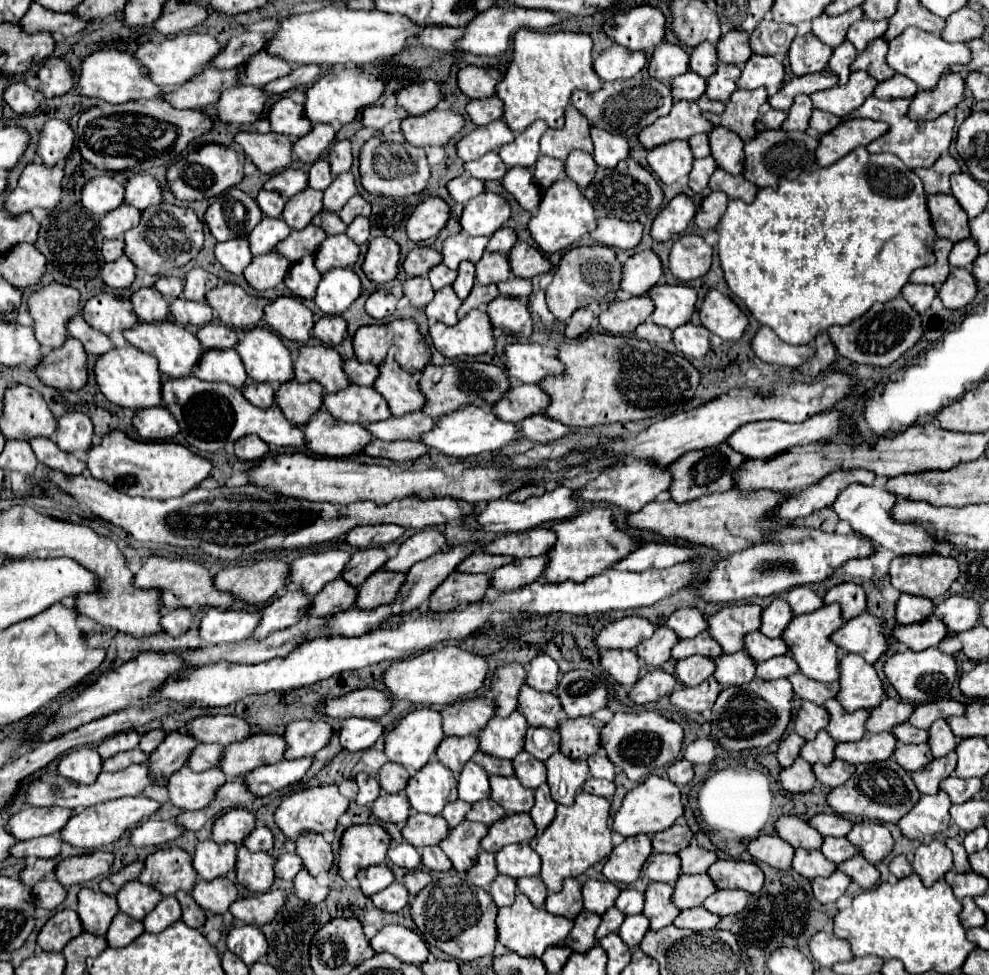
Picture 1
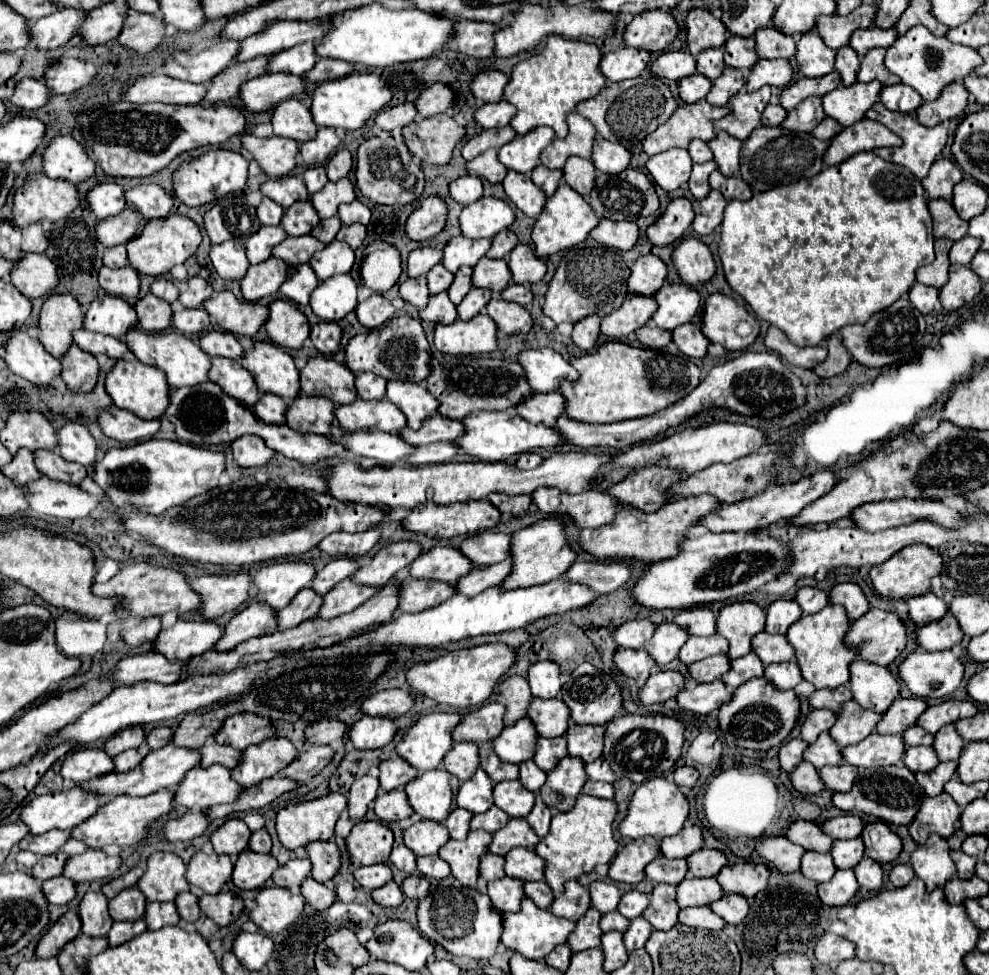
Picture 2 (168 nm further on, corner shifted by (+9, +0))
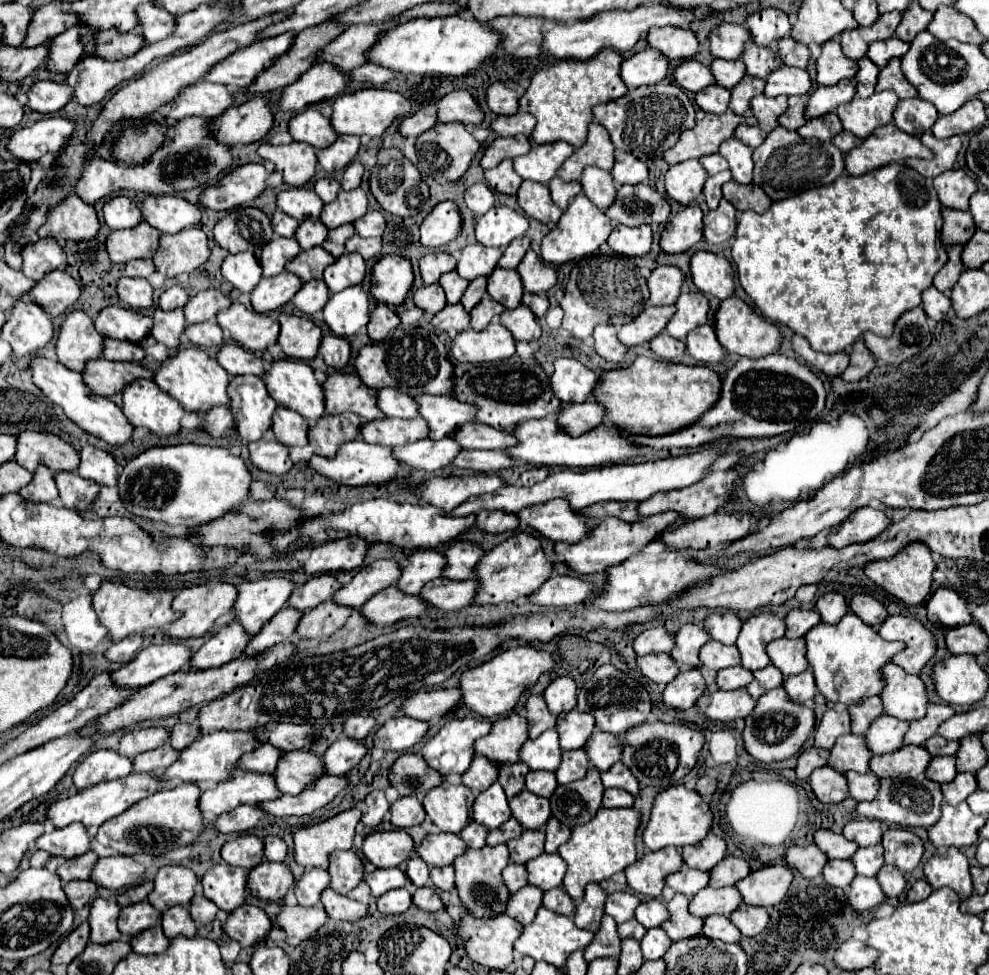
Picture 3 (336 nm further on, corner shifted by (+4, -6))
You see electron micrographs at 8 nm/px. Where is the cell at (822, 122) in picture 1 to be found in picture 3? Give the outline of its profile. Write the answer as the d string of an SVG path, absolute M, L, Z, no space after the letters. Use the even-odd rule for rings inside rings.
M840 132L838 136L832 138L832 142L836 142L836 146L838 146L844 154L848 154L848 152L856 146L856 138L852 138L852 134L848 134L848 132Z

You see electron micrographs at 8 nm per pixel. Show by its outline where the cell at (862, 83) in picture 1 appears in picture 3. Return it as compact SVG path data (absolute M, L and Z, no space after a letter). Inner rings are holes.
M886 90L866 100L854 98L850 104L840 106L836 114L842 120L844 130L862 140L862 138L868 138L876 128L892 122L892 114L898 106L898 100L900 98L896 98L896 94Z

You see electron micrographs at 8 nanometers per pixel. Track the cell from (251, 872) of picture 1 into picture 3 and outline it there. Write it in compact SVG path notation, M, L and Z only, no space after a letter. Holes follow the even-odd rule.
M268 860L252 868L248 876L250 894L268 902L280 902L292 884L294 878L290 868L286 864L274 864Z

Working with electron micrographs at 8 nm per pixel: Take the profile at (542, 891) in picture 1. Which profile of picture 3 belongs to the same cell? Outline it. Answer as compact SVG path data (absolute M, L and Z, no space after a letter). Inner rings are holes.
M562 886L544 892L544 906L558 914L568 916L568 918L574 916L574 908L576 908L576 904L572 902L572 898L566 894L566 890Z

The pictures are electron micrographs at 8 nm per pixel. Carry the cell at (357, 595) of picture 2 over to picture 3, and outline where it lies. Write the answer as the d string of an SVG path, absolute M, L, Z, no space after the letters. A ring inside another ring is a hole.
M332 600L322 602L320 606L304 612L296 626L296 634L300 640L324 640L330 638L334 632L338 632L348 616L352 614L352 608L348 606L338 606Z

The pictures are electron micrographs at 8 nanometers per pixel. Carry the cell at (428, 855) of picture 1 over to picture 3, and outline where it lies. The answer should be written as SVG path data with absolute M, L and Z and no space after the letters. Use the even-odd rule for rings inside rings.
M452 866L432 868L430 870L430 880L438 890L452 890L454 888L454 870L452 870Z

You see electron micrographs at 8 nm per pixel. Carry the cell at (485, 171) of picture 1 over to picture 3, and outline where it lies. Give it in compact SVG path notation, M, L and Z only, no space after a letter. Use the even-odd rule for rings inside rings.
M504 160L500 166L486 170L486 180L492 190L502 194L516 194L522 184L522 178L512 168L512 160Z

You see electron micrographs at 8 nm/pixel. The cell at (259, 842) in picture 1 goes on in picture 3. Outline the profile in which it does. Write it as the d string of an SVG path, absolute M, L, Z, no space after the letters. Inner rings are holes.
M266 836L264 838L264 852L268 862L284 862L288 856L288 846L278 836Z

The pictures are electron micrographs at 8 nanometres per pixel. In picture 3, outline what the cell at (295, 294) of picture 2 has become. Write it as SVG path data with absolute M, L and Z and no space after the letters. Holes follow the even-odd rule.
M310 280L302 284L300 294L296 294L292 302L304 314L318 314L322 306L328 302L328 298L330 298L328 286L322 280Z

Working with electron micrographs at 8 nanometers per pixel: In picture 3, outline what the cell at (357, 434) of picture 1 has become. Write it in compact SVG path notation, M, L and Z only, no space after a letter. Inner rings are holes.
M426 438L426 440L406 444L406 446L398 446L392 452L396 458L400 458L400 462L408 466L434 472L438 468L450 466L452 458L456 458L456 454L462 452L462 448L452 438L442 438L438 442Z

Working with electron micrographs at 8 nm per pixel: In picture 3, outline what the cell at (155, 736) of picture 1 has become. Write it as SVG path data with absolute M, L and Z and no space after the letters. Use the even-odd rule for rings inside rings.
M176 724L172 734L170 734L170 744L176 748L176 750L184 750L184 746L190 746L196 738L200 736L198 732L198 726L194 724Z

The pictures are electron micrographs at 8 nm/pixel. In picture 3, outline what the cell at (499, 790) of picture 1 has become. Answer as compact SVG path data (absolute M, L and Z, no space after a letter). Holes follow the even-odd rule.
M530 790L520 792L516 798L510 800L512 816L524 826L524 828L544 828L544 822L550 818L550 802L548 798L536 796Z

